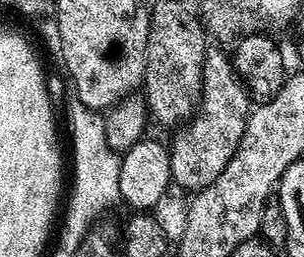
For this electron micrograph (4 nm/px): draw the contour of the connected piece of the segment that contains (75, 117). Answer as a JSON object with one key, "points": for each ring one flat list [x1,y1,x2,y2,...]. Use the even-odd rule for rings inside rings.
{"points":[[70,101,69,138,73,141,73,195,69,198,69,211,65,214,65,223,61,230,65,236,71,236,77,230,91,230,91,220,100,210,118,205,119,168,121,154,107,144,107,135,103,132,104,117,98,111,87,108,82,102],[81,218,81,226,77,226]]}

